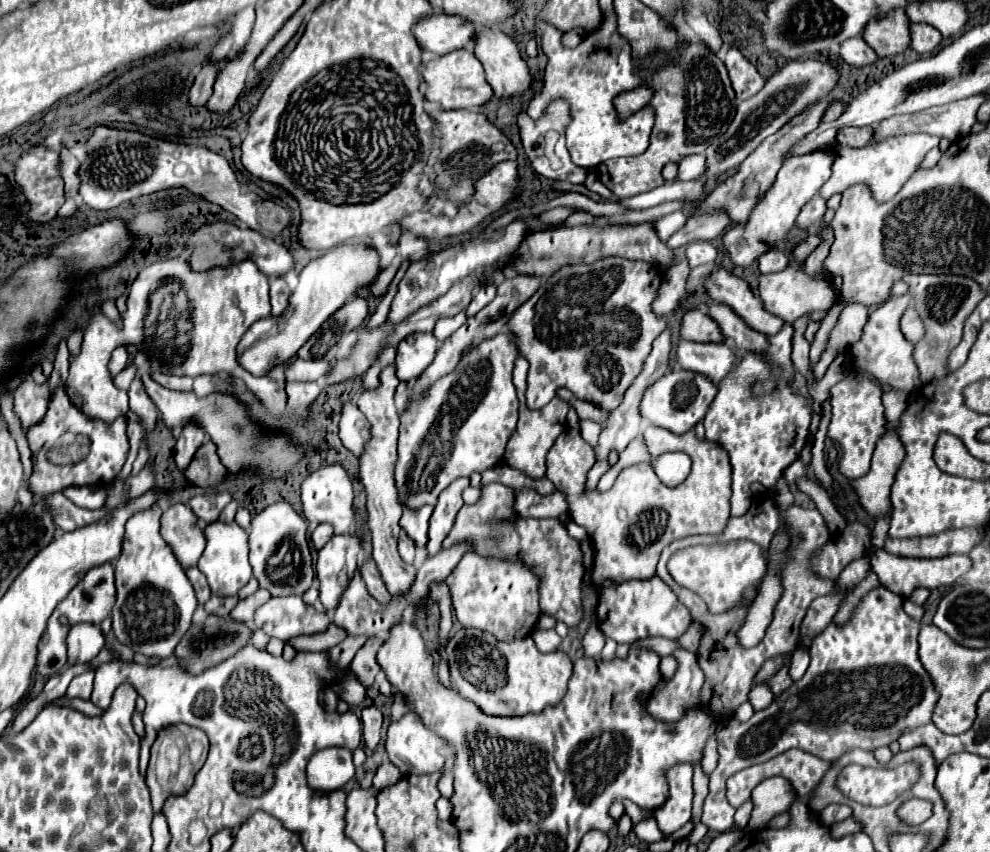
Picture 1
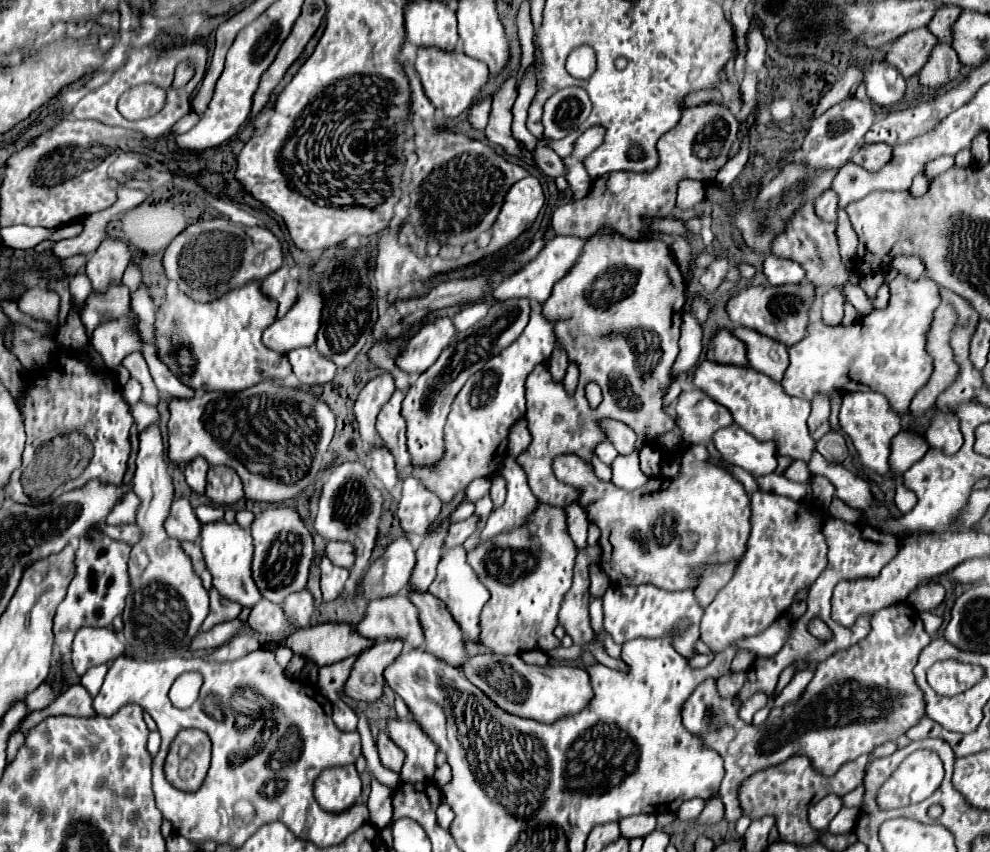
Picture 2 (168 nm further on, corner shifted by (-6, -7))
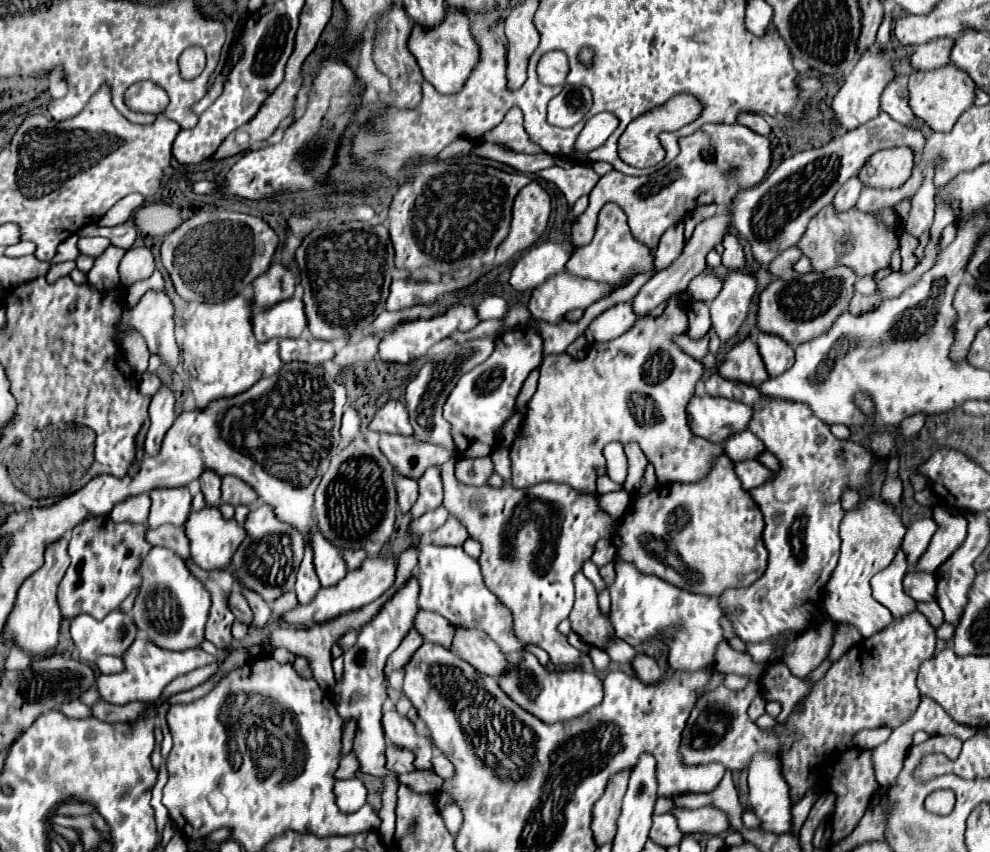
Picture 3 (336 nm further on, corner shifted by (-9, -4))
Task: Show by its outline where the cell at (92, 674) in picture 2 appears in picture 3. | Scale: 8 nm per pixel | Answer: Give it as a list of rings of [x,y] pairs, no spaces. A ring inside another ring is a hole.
[[[101,656],[101,660],[97,660],[97,670],[101,674],[117,674],[123,670],[123,658],[121,656]]]

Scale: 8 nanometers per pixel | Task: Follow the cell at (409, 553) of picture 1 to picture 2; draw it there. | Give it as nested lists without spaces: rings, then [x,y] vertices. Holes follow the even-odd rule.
[[[402,535],[366,571],[366,579],[362,581],[364,597],[380,599],[380,597],[398,593],[408,585],[414,567],[416,567],[414,545],[406,535]]]

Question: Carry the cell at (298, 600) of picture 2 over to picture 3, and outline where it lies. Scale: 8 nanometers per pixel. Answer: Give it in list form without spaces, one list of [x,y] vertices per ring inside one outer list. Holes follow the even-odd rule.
[[[285,592],[283,596],[279,596],[279,598],[273,602],[273,614],[279,616],[279,614],[291,610],[293,606],[297,606],[297,596],[295,596],[295,592]]]

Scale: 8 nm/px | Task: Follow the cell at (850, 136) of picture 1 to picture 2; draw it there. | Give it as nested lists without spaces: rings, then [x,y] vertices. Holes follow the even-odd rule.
[[[870,143],[870,145],[860,145],[856,153],[852,155],[852,163],[868,169],[868,171],[878,171],[890,161],[892,147],[886,143]]]

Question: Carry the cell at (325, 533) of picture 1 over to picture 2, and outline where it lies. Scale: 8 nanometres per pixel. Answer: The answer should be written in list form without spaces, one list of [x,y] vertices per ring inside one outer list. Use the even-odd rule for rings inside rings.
[[[328,541],[326,555],[332,563],[338,563],[340,567],[350,567],[354,563],[354,547],[346,541]]]

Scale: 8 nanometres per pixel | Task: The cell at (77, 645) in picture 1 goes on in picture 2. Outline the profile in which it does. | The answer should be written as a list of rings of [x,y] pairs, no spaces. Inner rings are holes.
[[[82,627],[72,643],[72,665],[78,675],[84,675],[90,667],[114,661],[124,653],[124,645],[116,639],[112,627]]]

